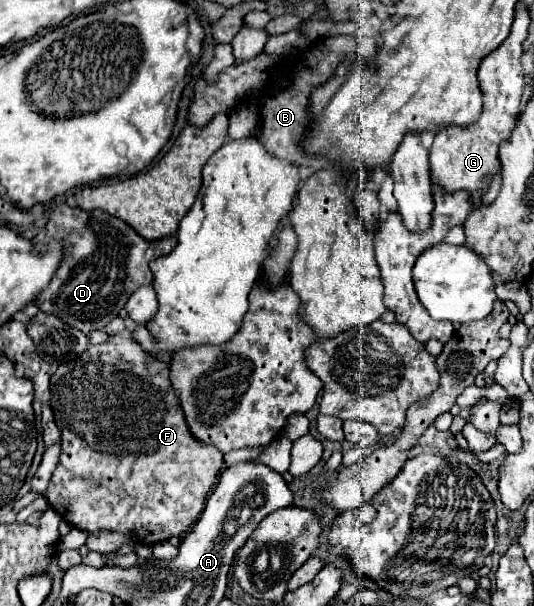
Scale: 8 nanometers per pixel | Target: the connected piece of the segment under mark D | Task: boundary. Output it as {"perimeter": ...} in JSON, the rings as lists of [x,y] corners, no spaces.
{"perimeter":[[[59,204],[33,242],[63,240],[65,256],[55,272],[49,288],[35,300],[39,308],[47,314],[59,316],[65,324],[85,330],[101,330],[107,322],[119,316],[127,298],[141,286],[153,284],[153,272],[149,262],[157,256],[169,254],[177,246],[175,236],[165,236],[161,240],[145,240],[127,222],[105,214],[103,210],[85,212],[81,208],[69,208]]]}

